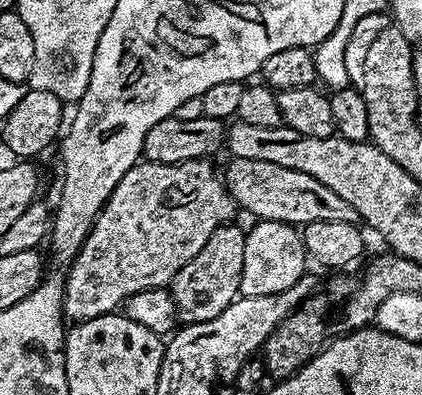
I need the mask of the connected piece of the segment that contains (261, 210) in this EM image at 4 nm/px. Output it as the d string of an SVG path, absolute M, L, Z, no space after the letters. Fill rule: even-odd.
M232 157L228 161L221 174L224 184L236 205L242 211L245 209L255 215L256 219L281 221L282 224L292 226L302 226L315 221L349 222L358 225L362 223L355 206L309 174L302 174L299 170L291 170L273 162L260 162L257 159Z

